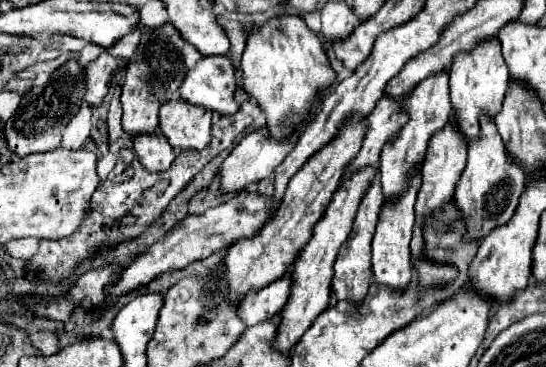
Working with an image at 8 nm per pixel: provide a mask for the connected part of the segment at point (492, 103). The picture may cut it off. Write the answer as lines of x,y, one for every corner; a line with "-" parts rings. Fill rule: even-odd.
497,36
479,40
479,44
463,54
453,56
451,64
451,104
467,140
479,136
479,116
489,114
491,118
499,112
509,86
509,70
501,54
501,42

